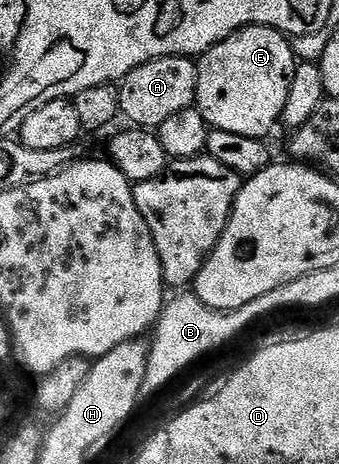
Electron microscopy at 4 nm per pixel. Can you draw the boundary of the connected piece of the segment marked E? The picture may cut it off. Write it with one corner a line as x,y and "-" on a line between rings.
245,26
243,29
230,34
225,41
218,42
213,48
206,50
206,52
198,59
197,65
199,67
199,71
197,72
195,106
201,112
203,119
207,121
207,125
210,129
224,130
225,132
237,132
237,136
266,139
268,137
267,133
269,133
274,126
278,127
280,125
283,113
285,112
285,100
289,96
289,84
293,80
297,65
295,47
292,39
288,37
288,35
283,34
280,30
269,28
268,26

